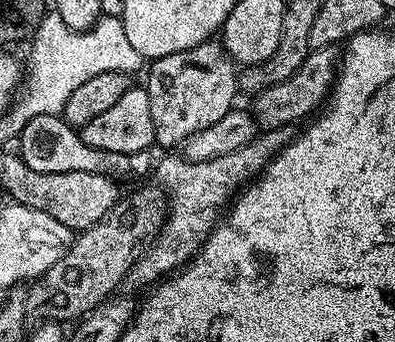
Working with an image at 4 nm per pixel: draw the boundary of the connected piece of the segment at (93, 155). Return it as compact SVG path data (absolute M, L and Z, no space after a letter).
M40 115L32 118L18 135L18 153L28 168L34 172L94 172L106 175L115 182L130 182L153 171L155 157L147 149L138 153L111 152L106 149L91 148L80 138L79 131L69 125L61 115Z

